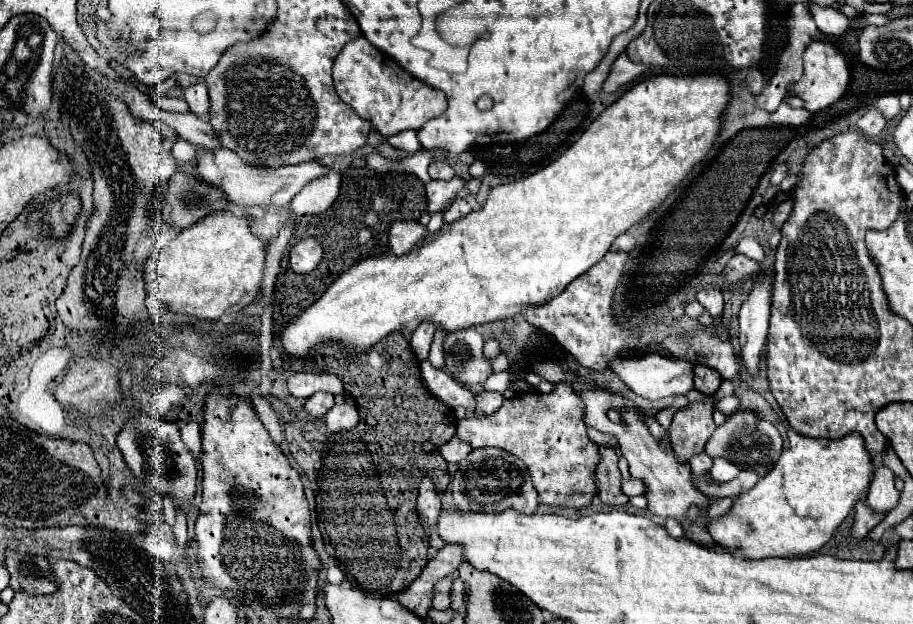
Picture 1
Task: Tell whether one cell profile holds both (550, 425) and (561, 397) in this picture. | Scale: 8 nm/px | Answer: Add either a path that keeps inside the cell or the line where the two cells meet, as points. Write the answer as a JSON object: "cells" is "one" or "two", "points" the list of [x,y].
{"cells":"one","points":[[559,414]]}

